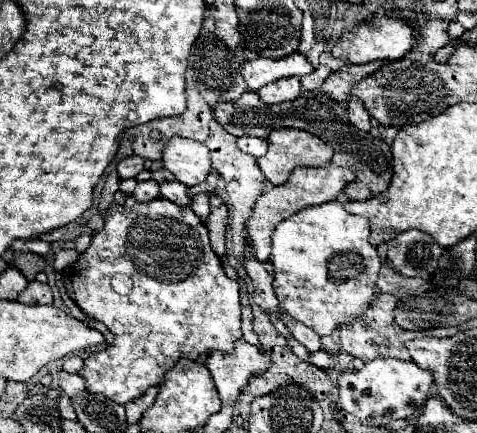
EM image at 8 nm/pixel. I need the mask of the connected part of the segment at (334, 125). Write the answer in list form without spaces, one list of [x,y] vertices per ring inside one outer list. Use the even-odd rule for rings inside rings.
[[[245,92],[241,98],[231,100],[231,102],[219,102],[213,108],[213,118],[233,136],[259,136],[267,138],[273,128],[299,128],[307,130],[315,136],[319,136],[323,142],[333,146],[335,154],[331,164],[335,166],[347,166],[357,174],[357,180],[345,188],[345,194],[349,200],[369,200],[389,188],[391,176],[393,176],[393,164],[391,164],[391,148],[381,142],[369,138],[367,132],[361,132],[353,128],[347,120],[347,110],[345,106],[331,104],[327,96],[321,96],[317,100],[307,100],[307,96],[301,96],[291,102],[283,104],[261,104],[259,96],[255,92]]]

